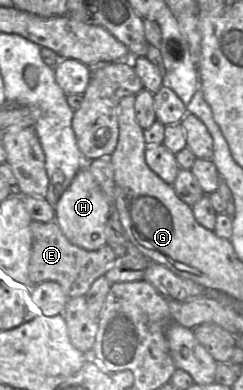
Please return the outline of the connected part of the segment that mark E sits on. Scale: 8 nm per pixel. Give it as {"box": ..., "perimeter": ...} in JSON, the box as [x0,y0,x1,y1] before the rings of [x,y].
{"box":[28,220,117,298],"perimeter":[[[54,220],[50,222],[32,221],[30,229],[31,258],[28,267],[30,283],[54,281],[61,286],[68,298],[84,296],[93,282],[103,276],[117,258],[113,250],[107,245],[98,250],[87,251],[71,244]]]}

